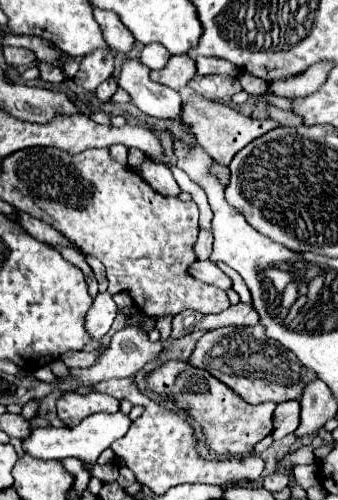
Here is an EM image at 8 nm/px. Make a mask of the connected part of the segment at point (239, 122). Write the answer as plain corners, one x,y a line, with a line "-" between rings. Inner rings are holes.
191,94
187,98
187,102
183,104
183,122
189,126
191,134
197,138
199,146
219,164
229,164
233,160
233,156
245,148
251,140
263,136
265,132
273,130
275,126
279,126
279,122
275,120
253,120
247,118
243,114
239,114
237,110
221,104
221,102
213,102
207,100
199,94

